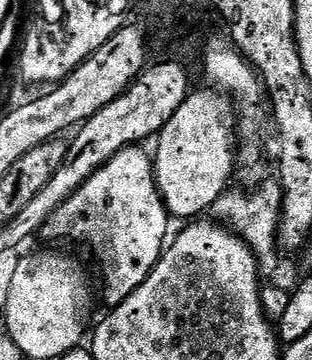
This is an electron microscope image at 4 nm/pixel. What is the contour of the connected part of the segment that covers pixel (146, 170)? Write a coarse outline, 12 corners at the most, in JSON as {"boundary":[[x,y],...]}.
{"boundary":[[128,147],[41,237],[88,245],[114,307],[168,240],[152,154]]}

